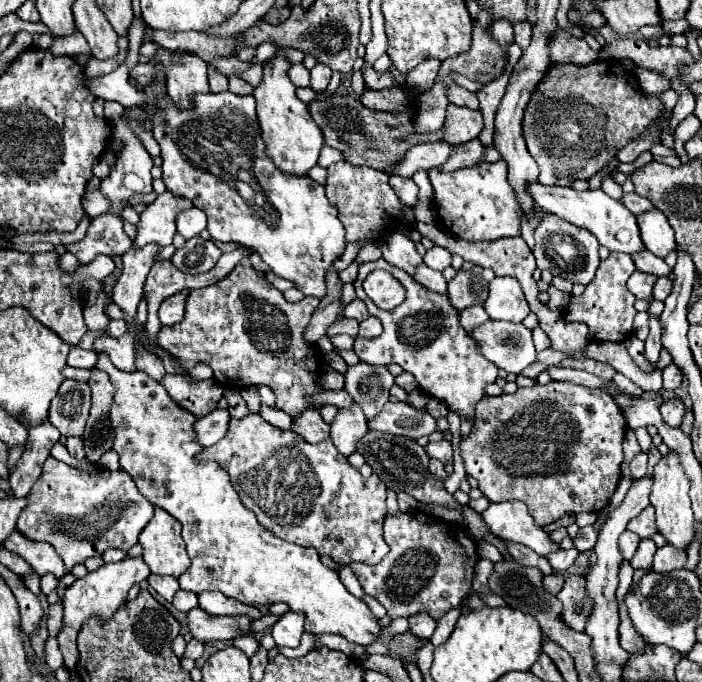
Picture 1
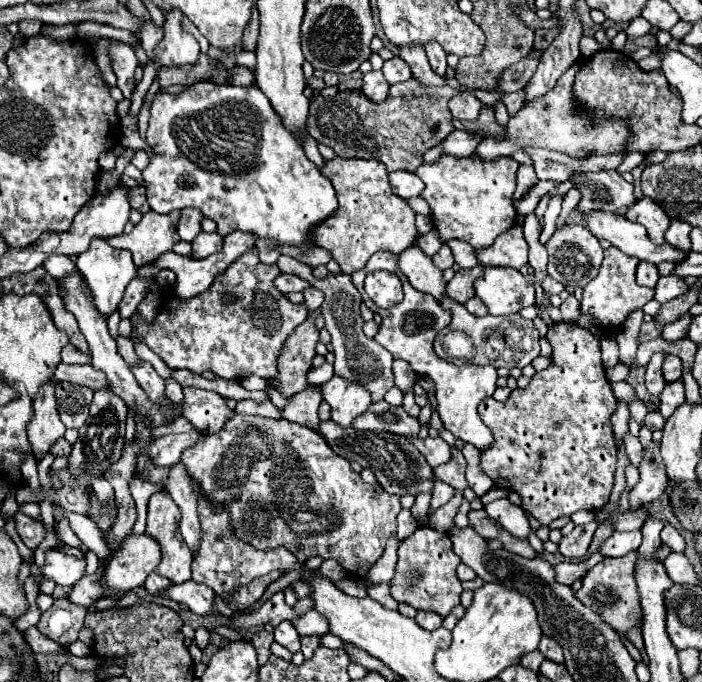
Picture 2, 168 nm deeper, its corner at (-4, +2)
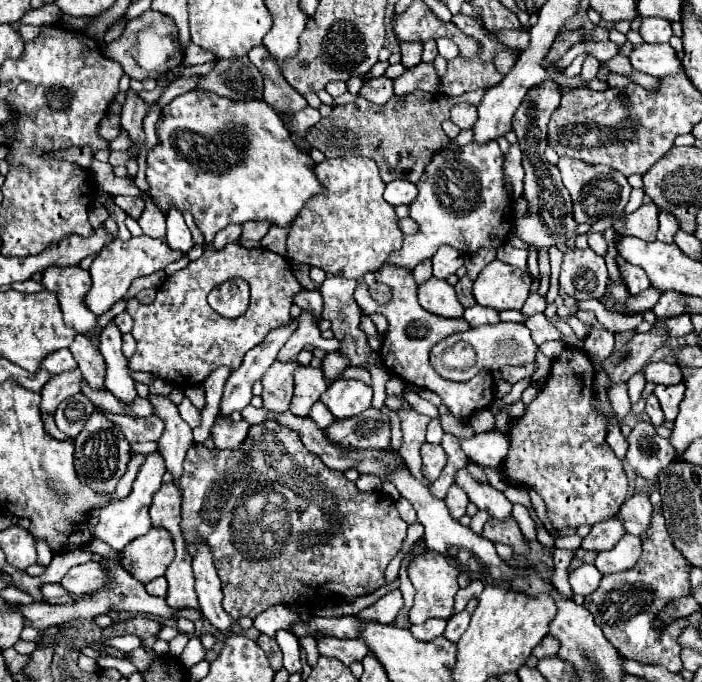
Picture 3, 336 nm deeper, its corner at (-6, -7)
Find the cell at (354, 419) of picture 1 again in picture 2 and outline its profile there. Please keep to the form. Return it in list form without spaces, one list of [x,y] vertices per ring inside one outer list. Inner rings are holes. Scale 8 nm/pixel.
[[[337,375],[323,385],[321,395],[331,405],[331,419],[341,427],[351,427],[353,419],[363,415],[371,405],[371,395],[363,385]]]

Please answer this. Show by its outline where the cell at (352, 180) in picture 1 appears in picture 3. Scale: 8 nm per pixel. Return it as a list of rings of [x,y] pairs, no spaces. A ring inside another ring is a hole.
[[[345,156],[315,164],[313,172],[321,180],[323,192],[319,196],[311,196],[311,202],[307,202],[303,206],[303,212],[299,212],[295,218],[295,224],[287,236],[287,258],[297,264],[317,266],[335,276],[361,280],[365,272],[379,270],[387,256],[399,250],[403,244],[403,232],[395,222],[395,208],[383,200],[385,182],[379,176],[379,168],[375,160],[367,160],[363,156]]]

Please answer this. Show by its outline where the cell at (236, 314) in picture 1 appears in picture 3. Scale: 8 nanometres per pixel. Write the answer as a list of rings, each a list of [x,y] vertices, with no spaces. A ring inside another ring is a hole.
[[[237,242],[227,244],[221,250],[215,250],[215,248],[207,246],[199,260],[189,262],[189,266],[185,266],[183,270],[173,272],[159,286],[157,298],[155,298],[153,304],[141,304],[137,298],[131,298],[127,302],[125,310],[131,314],[131,318],[135,322],[131,334],[137,340],[137,352],[129,360],[129,370],[131,372],[151,372],[151,374],[155,374],[155,376],[159,376],[159,378],[163,378],[171,384],[183,386],[183,388],[201,384],[219,366],[229,366],[231,370],[235,370],[235,368],[241,366],[241,360],[243,360],[247,350],[261,344],[271,330],[291,322],[289,308],[293,304],[295,292],[301,292],[301,290],[303,290],[303,286],[295,278],[295,274],[291,270],[291,264],[275,252],[267,252],[265,248],[245,250]],[[237,276],[251,284],[251,304],[249,304],[249,310],[243,316],[223,318],[207,304],[207,294],[211,292],[213,286],[217,286],[217,284],[221,284],[229,278],[237,278]]]

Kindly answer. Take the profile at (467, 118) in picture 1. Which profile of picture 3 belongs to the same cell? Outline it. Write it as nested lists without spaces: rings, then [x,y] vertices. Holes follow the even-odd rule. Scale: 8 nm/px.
[[[455,104],[451,108],[451,120],[461,128],[461,130],[469,130],[473,128],[475,120],[477,120],[477,108],[473,104]]]

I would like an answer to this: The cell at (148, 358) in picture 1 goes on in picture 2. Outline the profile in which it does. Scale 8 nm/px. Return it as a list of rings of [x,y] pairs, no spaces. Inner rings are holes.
[[[165,379],[165,395],[173,401],[173,403],[181,403],[183,401],[183,393],[181,393],[181,385],[173,379]]]

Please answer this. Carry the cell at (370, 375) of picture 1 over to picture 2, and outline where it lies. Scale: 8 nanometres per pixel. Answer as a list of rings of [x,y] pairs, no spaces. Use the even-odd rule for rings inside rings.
[[[286,255],[279,257],[277,265],[282,273],[295,274],[308,281],[313,287],[319,287],[321,291],[325,291],[325,301],[321,305],[321,313],[325,317],[327,331],[331,333],[331,345],[333,345],[333,353],[335,353],[335,363],[333,363],[335,375],[339,375],[343,379],[351,379],[355,383],[361,383],[371,393],[373,403],[381,401],[383,395],[395,385],[395,377],[391,371],[393,355],[387,349],[383,349],[379,343],[375,343],[373,339],[365,337],[365,333],[361,329],[363,319],[359,315],[361,293],[353,285],[351,277],[345,273],[339,273],[339,275],[331,273],[327,279],[316,279],[309,266]]]

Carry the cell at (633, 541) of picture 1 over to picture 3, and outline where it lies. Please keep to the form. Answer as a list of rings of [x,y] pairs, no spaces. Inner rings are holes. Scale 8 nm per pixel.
[[[625,534],[619,544],[615,544],[607,552],[599,552],[595,558],[595,568],[599,568],[601,574],[615,574],[629,570],[637,564],[641,556],[641,538]]]

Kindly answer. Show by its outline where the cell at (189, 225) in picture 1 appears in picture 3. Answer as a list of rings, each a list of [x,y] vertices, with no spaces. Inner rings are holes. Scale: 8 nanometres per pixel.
[[[171,208],[167,214],[167,236],[165,236],[167,244],[171,250],[179,250],[183,254],[187,254],[195,244],[191,240],[191,232],[181,216],[181,212],[177,208]]]

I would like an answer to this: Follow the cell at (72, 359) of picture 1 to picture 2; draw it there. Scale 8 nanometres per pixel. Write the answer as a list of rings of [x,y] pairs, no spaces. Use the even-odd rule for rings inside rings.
[[[67,345],[63,351],[61,351],[61,361],[63,363],[89,363],[91,361],[91,355],[89,353],[81,353],[75,345]]]

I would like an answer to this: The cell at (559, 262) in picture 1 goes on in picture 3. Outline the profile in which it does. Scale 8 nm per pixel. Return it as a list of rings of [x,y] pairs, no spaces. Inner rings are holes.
[[[591,248],[565,252],[559,282],[569,296],[575,300],[601,300],[607,280],[609,274],[603,256],[597,256]]]

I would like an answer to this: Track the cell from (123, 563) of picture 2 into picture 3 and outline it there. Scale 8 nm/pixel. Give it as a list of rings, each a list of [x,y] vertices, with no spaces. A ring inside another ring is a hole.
[[[151,528],[145,536],[135,538],[123,550],[123,568],[131,572],[139,582],[147,584],[165,574],[167,566],[175,558],[171,534],[165,528]]]

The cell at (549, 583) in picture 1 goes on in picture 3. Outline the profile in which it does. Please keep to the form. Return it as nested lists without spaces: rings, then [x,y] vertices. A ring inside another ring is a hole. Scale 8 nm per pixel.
[[[583,564],[583,566],[579,566],[577,570],[571,572],[569,580],[571,580],[571,588],[573,588],[575,594],[587,596],[599,586],[601,572],[593,564]]]

